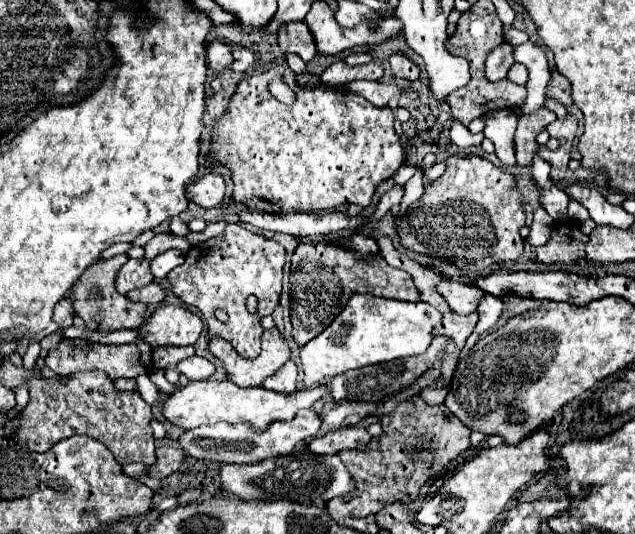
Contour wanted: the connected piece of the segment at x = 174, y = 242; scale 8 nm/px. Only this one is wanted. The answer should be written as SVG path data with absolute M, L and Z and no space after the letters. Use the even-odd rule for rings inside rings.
M160 233L160 235L154 235L154 239L144 247L146 249L144 257L152 259L166 249L180 249L182 253L188 253L190 247L192 247L190 241L186 241L184 237L178 237L178 235L172 235L172 233Z

